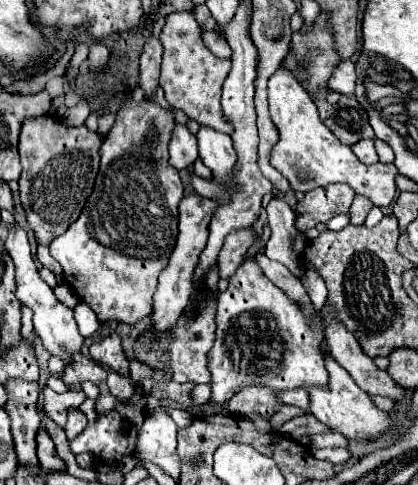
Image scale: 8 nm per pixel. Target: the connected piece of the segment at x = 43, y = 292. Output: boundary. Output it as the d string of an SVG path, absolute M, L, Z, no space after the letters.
M19 225L9 231L7 239L5 239L5 247L15 263L15 273L17 273L17 299L21 299L23 305L27 305L29 309L33 309L33 325L35 325L35 333L39 335L43 347L49 351L49 355L59 357L65 365L73 363L73 355L81 353L85 337L79 333L75 317L73 317L73 309L63 305L53 289L39 277L37 267L31 259L31 251L29 251L29 241L27 241L27 233L25 229L21 229Z

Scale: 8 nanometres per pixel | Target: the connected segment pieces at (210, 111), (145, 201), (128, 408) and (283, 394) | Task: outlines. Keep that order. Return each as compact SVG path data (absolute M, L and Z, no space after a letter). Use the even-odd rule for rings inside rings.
M177 11L167 17L167 23L159 35L165 49L159 85L163 87L165 99L171 107L181 109L189 119L197 121L203 127L211 127L215 131L231 135L233 127L221 111L221 87L225 77L229 75L231 59L219 59L217 55L213 55L205 47L201 33L203 29L195 21L193 11Z
M125 91L117 119L101 145L101 169L91 197L85 203L79 219L51 243L51 255L63 267L63 279L73 293L87 301L101 323L121 321L133 325L149 315L157 277L165 269L177 239L179 201L183 199L183 183L175 167L169 165L169 141L173 135L173 113L151 99L133 101L131 91Z
M103 383L101 387L101 397L97 403L97 421L93 425L87 425L87 429L71 441L71 451L73 453L91 453L99 459L107 459L107 461L119 461L121 455L129 455L135 451L135 443L137 443L137 431L141 427L141 423L145 421L145 413L135 407L135 403L141 399L139 393L135 393L129 401L119 401L115 399L107 385Z
M289 389L289 391L279 391L277 397L287 403L287 405L293 405L293 407L299 407L307 413L311 413L309 409L309 393L305 389Z

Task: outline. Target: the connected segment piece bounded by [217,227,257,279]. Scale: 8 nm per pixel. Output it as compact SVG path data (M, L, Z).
M253 227L237 229L225 239L223 249L217 257L217 267L219 267L221 279L229 279L237 271L237 267L243 263L247 251L255 243L255 239L257 239L257 233Z

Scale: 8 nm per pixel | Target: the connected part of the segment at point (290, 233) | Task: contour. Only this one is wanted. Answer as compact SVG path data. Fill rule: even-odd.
M279 197L271 199L271 203L265 207L267 221L271 227L271 239L267 241L265 255L273 261L283 263L295 277L301 277L305 273L299 255L291 249L291 243L297 235L295 229L295 213L293 209Z

